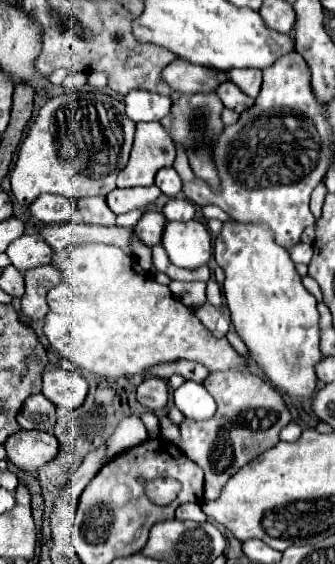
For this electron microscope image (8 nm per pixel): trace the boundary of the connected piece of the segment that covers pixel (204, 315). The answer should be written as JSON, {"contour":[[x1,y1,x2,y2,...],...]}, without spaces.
{"contour":[[204,303,204,305,194,307,192,313,194,313,210,331,216,331,216,321,218,321,218,317,222,315,222,307,214,307,214,305,210,305,210,303]]}

